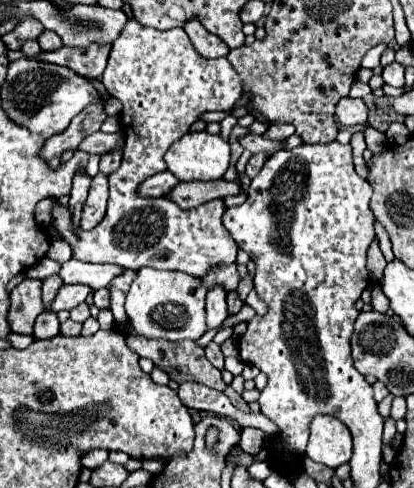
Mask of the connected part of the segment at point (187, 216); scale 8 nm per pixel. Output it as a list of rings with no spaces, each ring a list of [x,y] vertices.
[[[128,19],[124,29],[120,31],[120,37],[112,43],[112,51],[108,57],[108,65],[102,73],[100,79],[106,87],[106,91],[116,97],[122,103],[122,113],[120,113],[120,123],[124,123],[122,131],[126,135],[126,145],[124,145],[124,157],[122,165],[116,169],[116,173],[110,173],[110,199],[108,199],[108,211],[106,217],[98,227],[92,231],[78,229],[78,233],[72,233],[72,215],[68,207],[62,207],[56,203],[52,211],[52,221],[60,229],[62,237],[72,245],[72,253],[80,261],[90,261],[90,263],[116,263],[120,267],[128,269],[142,269],[142,267],[152,267],[152,269],[170,269],[170,271],[182,271],[190,273],[194,277],[204,277],[216,267],[222,265],[232,265],[236,261],[236,241],[232,241],[232,235],[228,229],[222,225],[222,215],[226,211],[222,199],[208,201],[200,207],[194,209],[180,209],[174,201],[166,197],[140,197],[136,195],[136,189],[140,187],[140,181],[166,171],[164,155],[168,147],[178,141],[182,135],[186,135],[192,127],[194,121],[202,113],[208,111],[226,111],[232,109],[234,103],[242,95],[242,81],[238,73],[232,69],[230,61],[226,57],[220,59],[206,59],[196,53],[192,47],[186,31],[182,27],[176,29],[166,29],[166,31],[156,31],[152,27],[140,25],[136,19]]]

